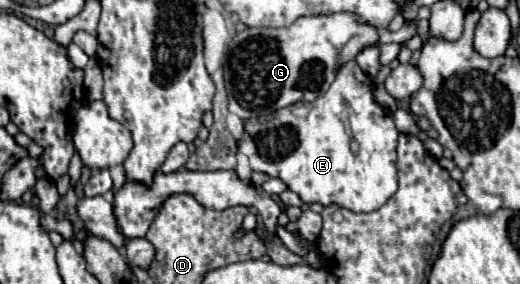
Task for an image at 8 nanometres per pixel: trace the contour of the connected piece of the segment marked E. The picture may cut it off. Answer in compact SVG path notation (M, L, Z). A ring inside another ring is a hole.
M349 61L347 65L343 65L339 71L337 71L337 79L333 81L333 85L329 87L329 91L319 97L317 101L311 103L311 109L309 109L309 117L307 119L301 119L301 117L295 117L289 109L279 109L277 113L271 115L271 119L265 119L265 125L259 123L257 119L249 119L245 121L245 133L243 133L243 139L241 139L241 145L239 145L239 151L243 155L247 155L249 163L251 163L251 169L253 171L259 171L259 173L265 173L269 177L279 177L291 191L295 191L305 203L321 203L321 205L339 205L339 207L345 207L349 211L359 211L359 213L369 213L369 211L375 211L379 209L381 205L387 203L387 199L397 191L397 167L395 167L395 161L397 161L397 139L399 139L399 131L393 123L393 117L387 109L383 109L375 97L373 97L373 81L367 77L367 73L361 71L361 67L355 63L355 61ZM351 141L355 141L359 145L359 151L353 153L351 151Z

